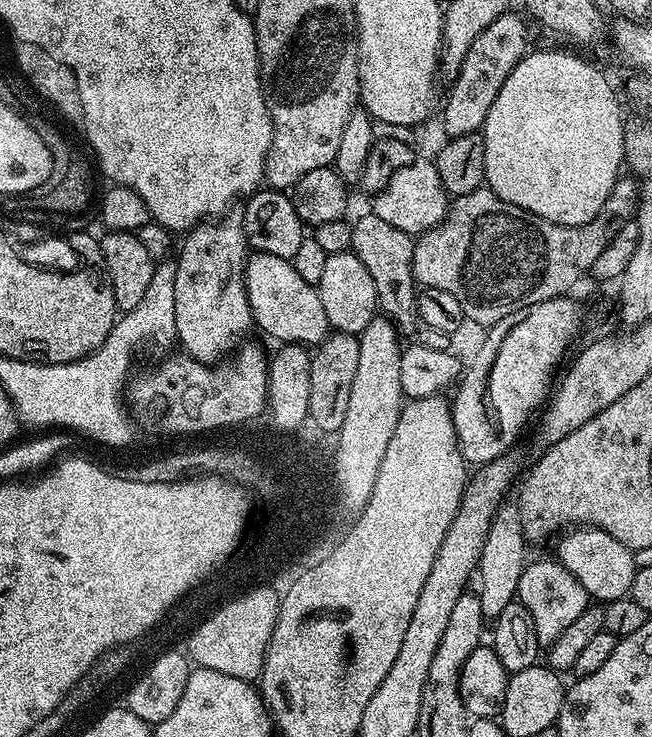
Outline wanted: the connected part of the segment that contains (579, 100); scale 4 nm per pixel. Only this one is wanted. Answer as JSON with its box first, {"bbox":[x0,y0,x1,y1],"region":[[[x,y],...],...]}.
{"bbox":[482,51,626,226],"region":[[[529,51],[517,64],[514,70],[502,82],[502,90],[498,90],[498,98],[494,98],[494,106],[490,106],[490,114],[486,114],[486,122],[482,129],[484,137],[484,179],[487,187],[498,198],[526,210],[530,214],[538,214],[538,218],[546,218],[551,224],[562,226],[582,226],[590,222],[602,210],[606,198],[614,190],[616,181],[621,179],[624,164],[624,129],[626,119],[620,113],[620,100],[612,89],[612,84],[591,64],[572,52],[535,52]]]}

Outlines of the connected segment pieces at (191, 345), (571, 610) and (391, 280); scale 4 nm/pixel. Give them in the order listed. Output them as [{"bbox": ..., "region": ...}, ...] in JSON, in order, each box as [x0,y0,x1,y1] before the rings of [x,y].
[{"bbox":[174,210,254,365],"region":[[[229,210],[219,218],[201,222],[183,233],[181,240],[184,241],[178,244],[180,257],[174,260],[175,339],[180,340],[184,347],[181,349],[193,360],[215,365],[223,361],[254,328],[244,285],[246,241],[243,211]]]},{"bbox":[516,558,590,646],"region":[[[555,558],[536,560],[533,564],[532,561],[525,563],[524,573],[518,582],[516,594],[519,603],[526,606],[530,618],[534,618],[534,634],[538,634],[538,642],[541,646],[553,644],[590,607],[590,597],[582,586],[582,582],[578,582],[578,578],[574,578],[574,574],[570,574],[570,570],[562,567],[559,560]]]},{"bbox":[350,214,418,330],"region":[[[365,214],[360,221],[352,224],[352,244],[350,251],[360,259],[362,266],[370,270],[370,278],[374,278],[378,308],[397,329],[405,330],[417,323],[416,297],[418,285],[412,276],[413,237],[407,232],[398,230],[398,226],[390,226],[383,218]]]}]

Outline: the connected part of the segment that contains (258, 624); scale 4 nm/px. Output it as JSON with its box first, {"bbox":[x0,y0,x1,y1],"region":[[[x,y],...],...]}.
{"bbox":[186,586,281,682],"region":[[[264,586],[249,587],[225,599],[192,629],[188,636],[186,652],[193,665],[218,670],[218,674],[230,674],[230,678],[242,678],[249,682],[259,681],[268,643],[274,634],[281,597],[279,591],[260,587]]]}

